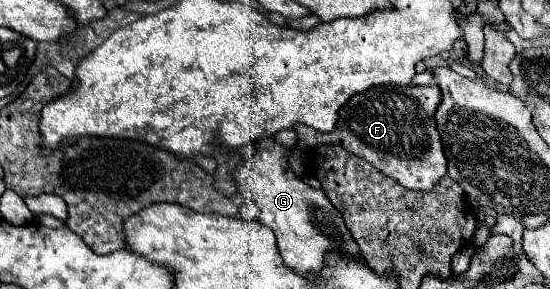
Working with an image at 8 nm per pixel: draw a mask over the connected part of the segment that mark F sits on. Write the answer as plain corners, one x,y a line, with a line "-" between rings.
379,85
351,97
339,111
339,121
331,133
319,133
307,125
295,125
297,143
307,147
333,143
369,161
407,189
433,189
447,173
441,139
435,127
435,109
441,101
437,85

